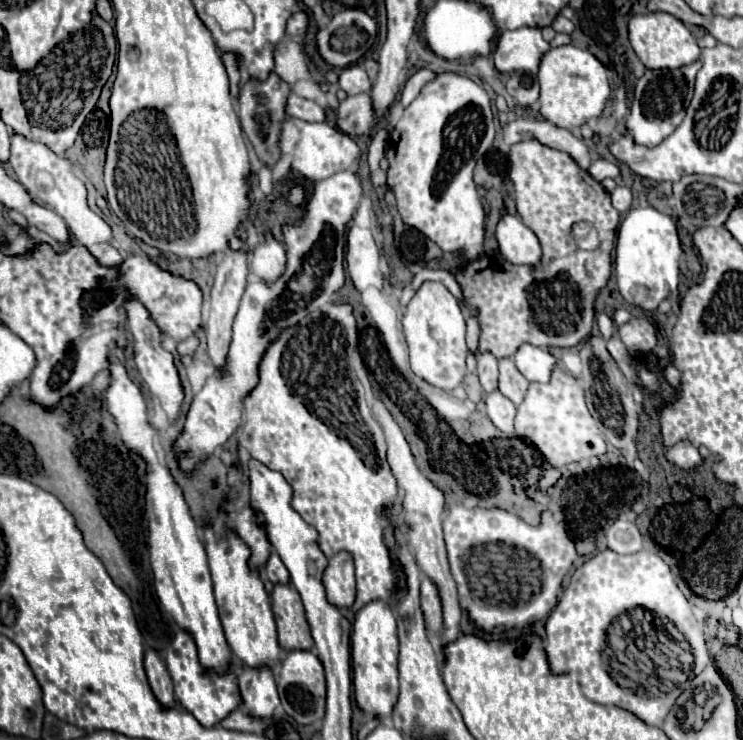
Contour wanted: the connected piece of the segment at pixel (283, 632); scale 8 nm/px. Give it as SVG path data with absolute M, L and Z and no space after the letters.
M275 584L271 602L277 622L279 646L285 650L311 650L313 636L297 590L291 584Z

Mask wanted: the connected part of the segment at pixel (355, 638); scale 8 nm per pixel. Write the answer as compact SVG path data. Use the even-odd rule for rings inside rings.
M373 600L365 604L353 624L351 636L351 658L353 658L353 686L355 686L355 700L359 708L365 712L373 712L379 718L387 718L397 702L399 684L397 684L397 620L393 610L383 600Z

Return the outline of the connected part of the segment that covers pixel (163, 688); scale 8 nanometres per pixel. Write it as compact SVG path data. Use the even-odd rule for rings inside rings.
M155 650L145 652L145 672L147 672L151 690L153 690L155 698L159 700L159 704L163 708L173 708L175 706L173 682L171 682L171 676L169 676L165 664L161 662L161 658Z

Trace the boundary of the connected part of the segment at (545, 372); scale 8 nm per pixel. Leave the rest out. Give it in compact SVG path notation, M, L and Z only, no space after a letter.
M523 344L513 360L519 372L531 382L547 382L557 366L557 358L551 352L533 344Z

